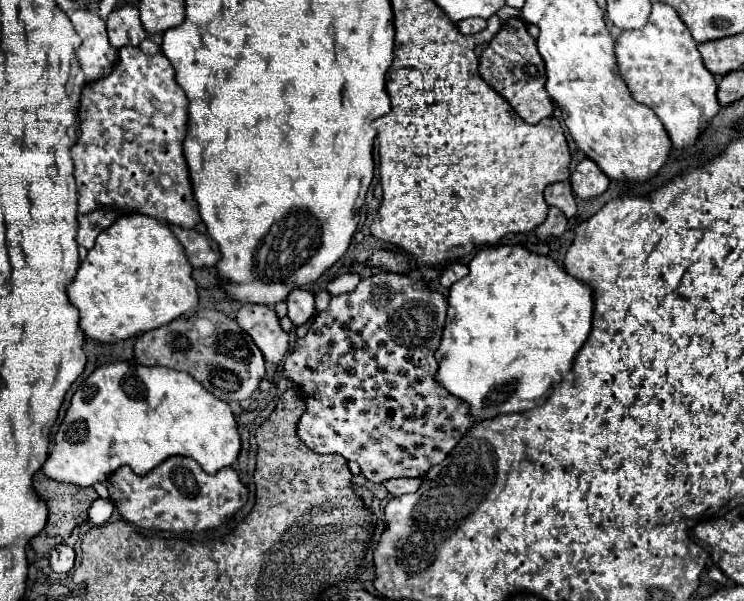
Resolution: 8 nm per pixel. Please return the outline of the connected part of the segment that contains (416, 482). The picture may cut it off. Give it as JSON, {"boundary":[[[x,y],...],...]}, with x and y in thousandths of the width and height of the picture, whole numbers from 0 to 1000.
{"boundary":[[[526,797],[526,800],[517,800],[515,807],[517,807],[517,814],[520,814],[526,824],[536,827],[536,824],[542,824],[542,820],[555,820],[558,814],[563,814],[566,797]]]}

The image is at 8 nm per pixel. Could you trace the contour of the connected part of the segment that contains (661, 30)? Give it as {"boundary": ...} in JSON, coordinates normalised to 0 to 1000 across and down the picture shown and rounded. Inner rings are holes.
{"boundary":[[[878,2],[870,42],[859,52],[835,52],[827,68],[827,92],[835,131],[845,145],[848,161],[880,185],[899,221],[905,245],[923,248],[934,241],[956,198],[966,188],[969,175],[964,168],[964,138],[948,115],[937,72],[913,25],[907,25],[899,8]]]}

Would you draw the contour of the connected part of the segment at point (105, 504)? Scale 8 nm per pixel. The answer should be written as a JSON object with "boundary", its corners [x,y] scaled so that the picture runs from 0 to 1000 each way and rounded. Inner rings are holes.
{"boundary":[[[128,830],[120,847],[120,864],[128,874],[138,874],[149,860],[152,847],[155,847],[155,840],[149,837],[149,830]]]}

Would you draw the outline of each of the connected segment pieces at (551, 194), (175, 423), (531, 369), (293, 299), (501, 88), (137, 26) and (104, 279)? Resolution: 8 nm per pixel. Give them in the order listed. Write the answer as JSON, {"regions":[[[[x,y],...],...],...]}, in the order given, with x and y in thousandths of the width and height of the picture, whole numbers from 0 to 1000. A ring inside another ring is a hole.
{"regions":[[[[751,301],[751,304],[735,308],[735,314],[733,314],[733,334],[735,334],[738,341],[751,344],[765,364],[773,361],[773,354],[776,354],[773,324],[770,324],[770,318],[767,318],[765,301]]],[[[141,604],[133,607],[103,647],[90,681],[79,717],[74,720],[71,750],[58,774],[58,787],[74,800],[106,810],[122,810],[141,800],[152,784],[171,774],[181,790],[198,790],[214,770],[233,757],[262,764],[270,780],[289,790],[294,780],[319,767],[324,750],[324,727],[310,677],[284,657],[257,624],[230,617],[224,611],[195,611],[187,604]]],[[[665,408],[647,414],[630,438],[630,458],[603,481],[603,517],[593,574],[587,581],[590,617],[585,631],[633,677],[638,700],[673,687],[708,684],[733,671],[754,624],[770,611],[776,584],[794,554],[797,481],[767,461],[746,431],[711,418],[703,408]]],[[[397,481],[386,494],[386,514],[388,531],[397,544],[410,541],[423,524],[423,491],[410,481]]],[[[700,28],[681,32],[671,55],[657,68],[644,98],[644,125],[671,158],[681,165],[690,185],[708,205],[719,208],[733,195],[743,191],[743,168],[733,148],[733,111],[719,78],[719,65],[708,55],[708,42]]],[[[181,8],[155,15],[144,32],[144,58],[149,75],[157,82],[168,75],[187,75],[198,62],[198,52],[187,32],[187,15]]],[[[165,358],[130,394],[128,411],[109,434],[101,464],[90,478],[90,494],[106,514],[106,541],[114,561],[133,571],[155,571],[224,541],[235,527],[262,514],[267,494],[257,451],[259,444],[254,441],[243,404],[238,404],[224,371],[198,358]]]]}

